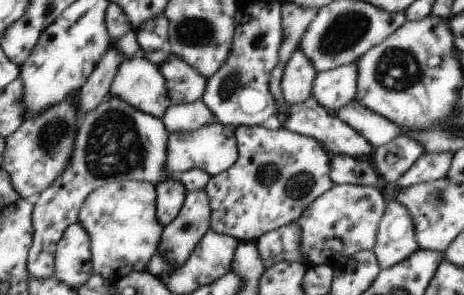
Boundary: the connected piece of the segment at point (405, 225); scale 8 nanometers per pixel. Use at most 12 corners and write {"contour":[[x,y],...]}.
{"contour":[[390,201],[374,255],[380,269],[420,249],[408,207]]}

